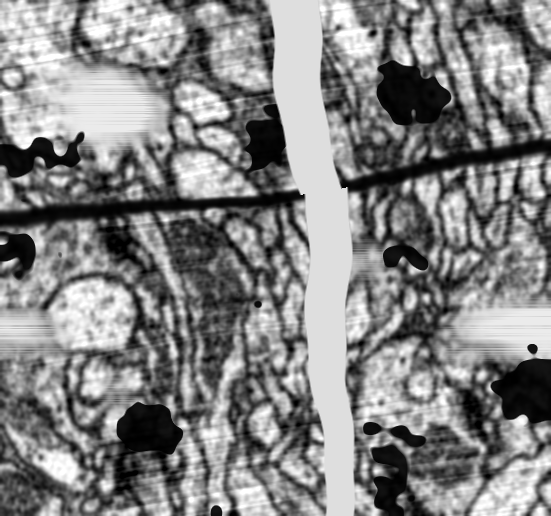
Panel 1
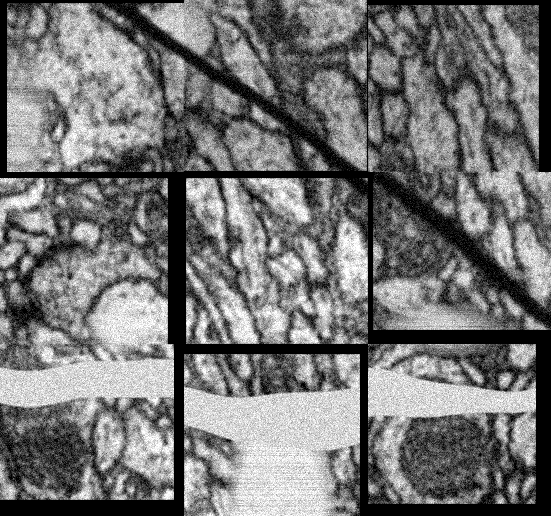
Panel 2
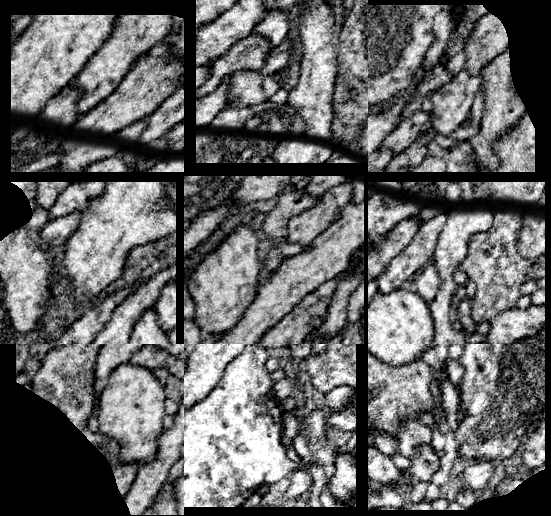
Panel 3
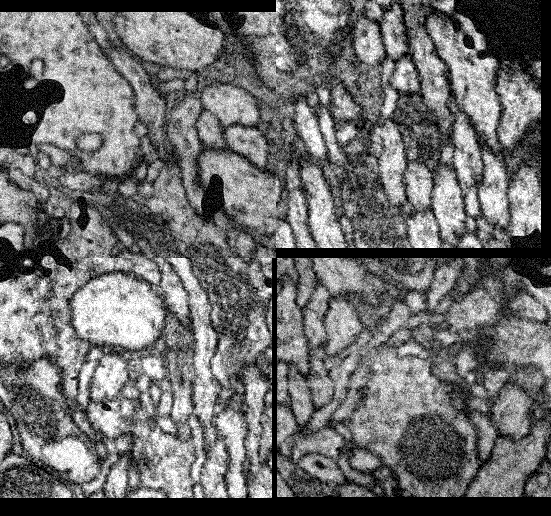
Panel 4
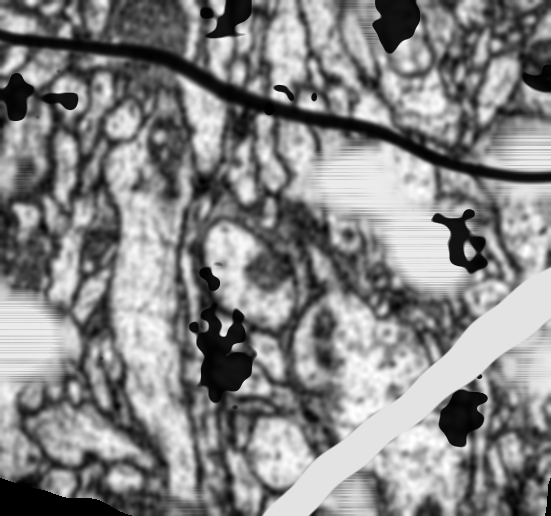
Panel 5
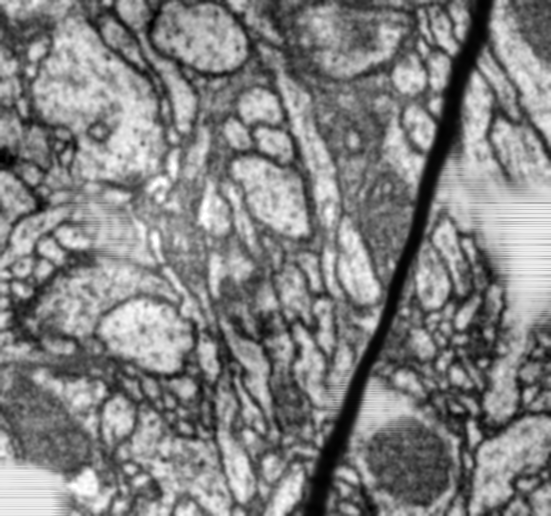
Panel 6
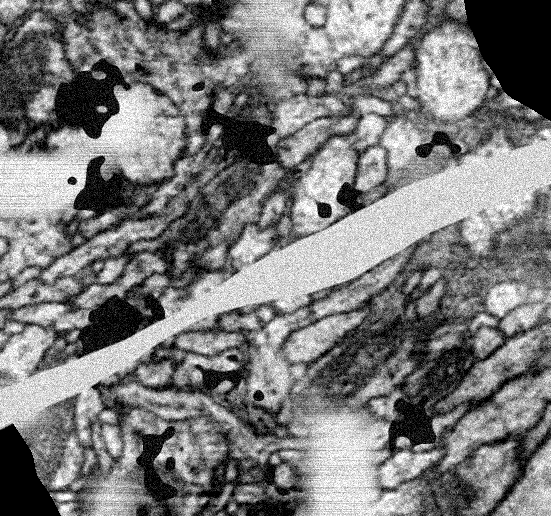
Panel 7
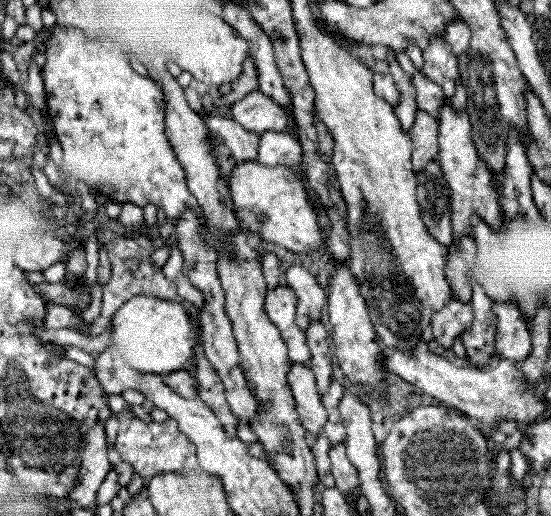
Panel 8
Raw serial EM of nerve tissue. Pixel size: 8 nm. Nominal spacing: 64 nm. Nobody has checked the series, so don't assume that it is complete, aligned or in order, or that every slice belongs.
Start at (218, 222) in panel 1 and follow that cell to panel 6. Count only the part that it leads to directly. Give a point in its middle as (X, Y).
(275, 253)

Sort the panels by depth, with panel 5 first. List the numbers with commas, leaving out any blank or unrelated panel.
5, 8, 3, 2, 6, 7, 4, 1

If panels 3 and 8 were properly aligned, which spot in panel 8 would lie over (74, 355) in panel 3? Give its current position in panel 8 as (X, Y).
(273, 12)

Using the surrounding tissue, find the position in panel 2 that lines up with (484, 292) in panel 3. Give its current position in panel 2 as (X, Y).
(147, 433)

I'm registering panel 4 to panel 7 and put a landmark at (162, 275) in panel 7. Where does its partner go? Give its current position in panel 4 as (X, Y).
(253, 351)

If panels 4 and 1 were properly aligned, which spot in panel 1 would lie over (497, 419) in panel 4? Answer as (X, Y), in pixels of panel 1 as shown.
(511, 429)

